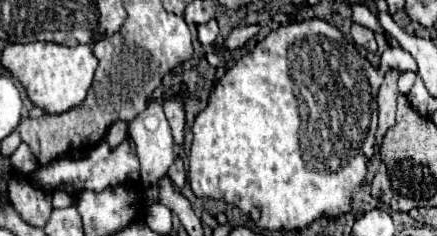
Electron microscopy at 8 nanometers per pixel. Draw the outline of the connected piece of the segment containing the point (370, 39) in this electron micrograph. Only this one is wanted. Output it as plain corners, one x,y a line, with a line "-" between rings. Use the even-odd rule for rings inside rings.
353,24
353,26
351,26
351,36
353,36
355,44
359,44
359,46
371,50
371,52
377,50
377,42
375,42
373,32
367,30
367,28
363,28
361,24

